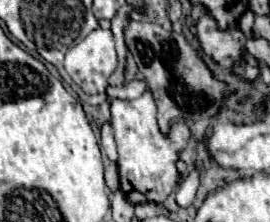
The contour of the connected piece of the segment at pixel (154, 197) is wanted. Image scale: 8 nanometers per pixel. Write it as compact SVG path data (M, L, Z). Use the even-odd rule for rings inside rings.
M145 91L135 101L121 101L113 99L111 103L111 125L115 133L115 143L119 151L119 179L121 189L127 193L131 203L163 203L167 195L177 185L177 169L175 161L179 159L179 151L189 141L189 127L185 123L177 123L169 129L169 135L163 135L157 127L157 105L149 91ZM149 195L151 197L145 197Z

